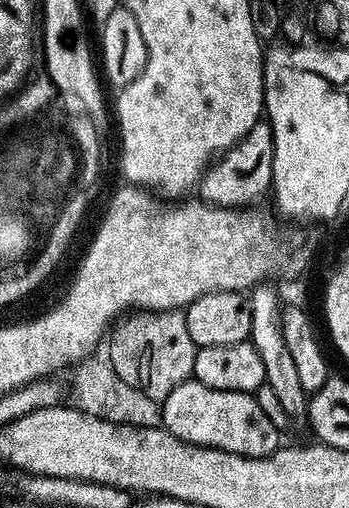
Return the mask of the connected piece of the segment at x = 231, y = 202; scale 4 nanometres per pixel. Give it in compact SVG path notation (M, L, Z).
M261 119L236 144L223 155L216 158L200 179L198 186L199 200L219 205L221 209L239 209L252 207L255 201L260 201L272 188L272 168L274 167L274 135L267 120Z

